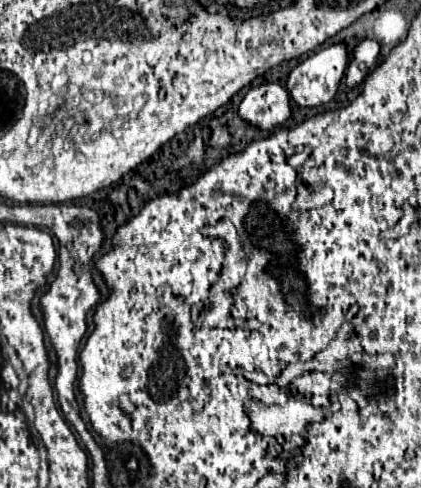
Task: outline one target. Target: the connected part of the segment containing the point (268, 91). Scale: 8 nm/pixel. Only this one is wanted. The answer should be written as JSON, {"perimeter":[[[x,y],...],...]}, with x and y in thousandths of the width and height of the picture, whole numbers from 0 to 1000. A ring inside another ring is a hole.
{"perimeter":[[[658,170],[601,178],[572,207],[568,236],[615,264],[648,268],[686,244],[686,191]]]}

